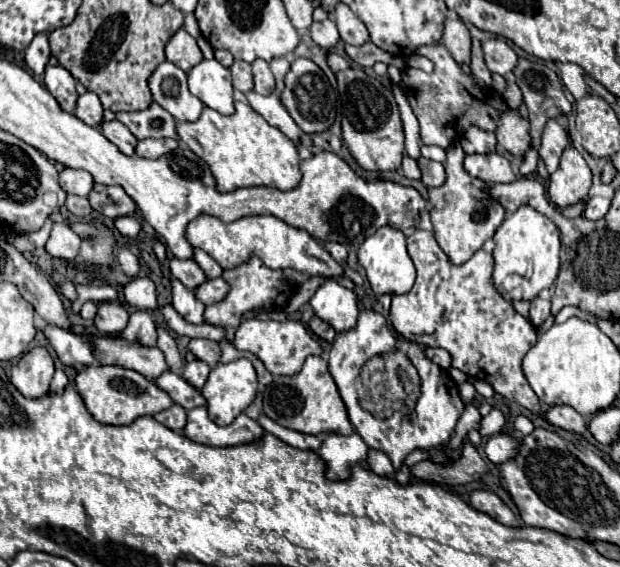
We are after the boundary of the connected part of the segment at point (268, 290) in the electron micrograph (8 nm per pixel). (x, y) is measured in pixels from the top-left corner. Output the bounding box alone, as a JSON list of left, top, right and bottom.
[205,257,295,341]

